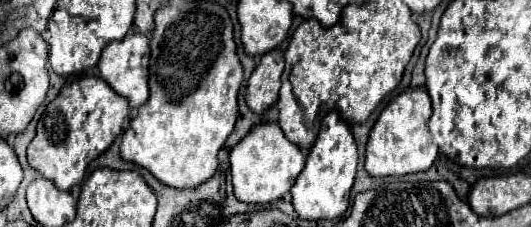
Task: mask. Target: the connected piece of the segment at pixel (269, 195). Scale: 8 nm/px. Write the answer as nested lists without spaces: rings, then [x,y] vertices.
[[[257,123],[245,139],[241,139],[229,155],[231,177],[235,197],[243,203],[271,203],[281,199],[295,183],[297,175],[305,165],[305,157],[297,145],[293,145],[277,123]]]

